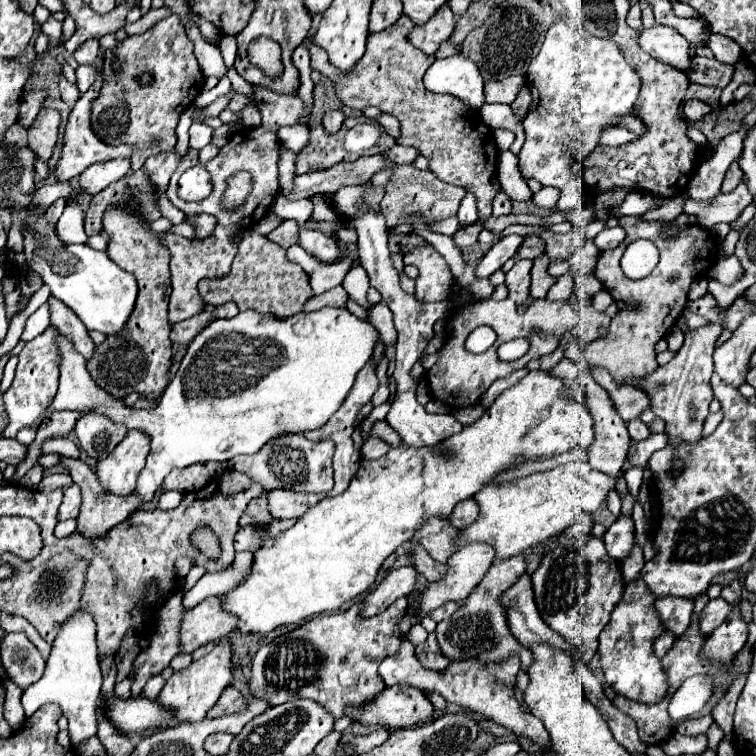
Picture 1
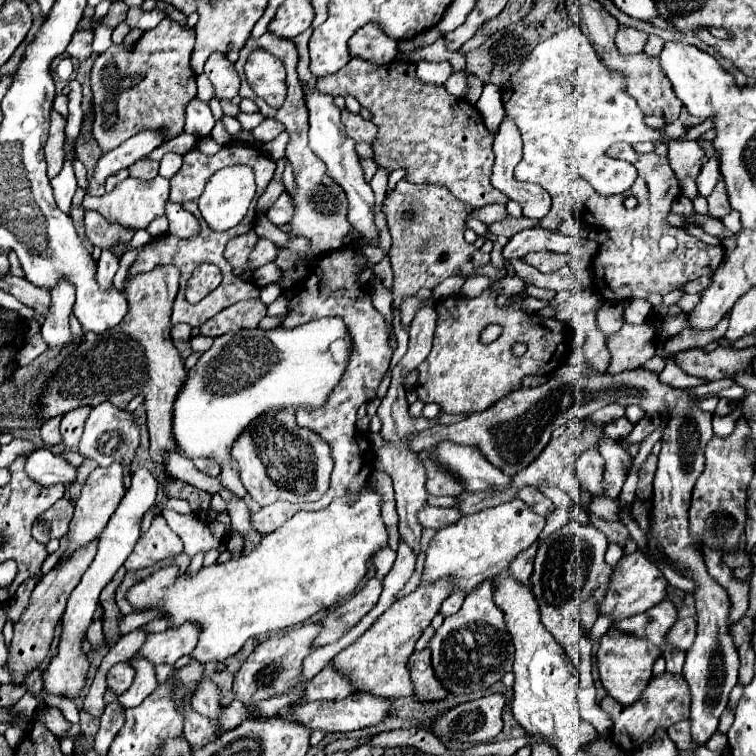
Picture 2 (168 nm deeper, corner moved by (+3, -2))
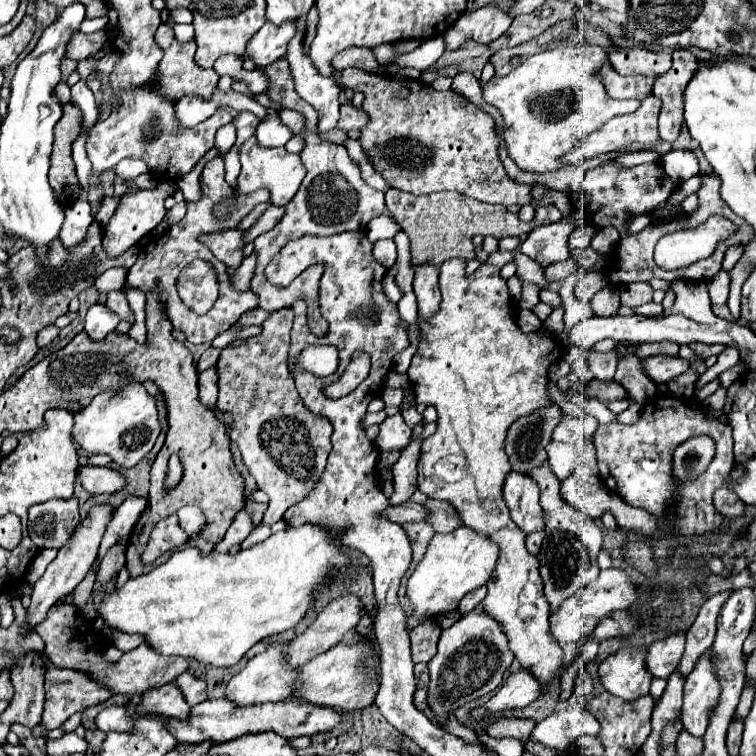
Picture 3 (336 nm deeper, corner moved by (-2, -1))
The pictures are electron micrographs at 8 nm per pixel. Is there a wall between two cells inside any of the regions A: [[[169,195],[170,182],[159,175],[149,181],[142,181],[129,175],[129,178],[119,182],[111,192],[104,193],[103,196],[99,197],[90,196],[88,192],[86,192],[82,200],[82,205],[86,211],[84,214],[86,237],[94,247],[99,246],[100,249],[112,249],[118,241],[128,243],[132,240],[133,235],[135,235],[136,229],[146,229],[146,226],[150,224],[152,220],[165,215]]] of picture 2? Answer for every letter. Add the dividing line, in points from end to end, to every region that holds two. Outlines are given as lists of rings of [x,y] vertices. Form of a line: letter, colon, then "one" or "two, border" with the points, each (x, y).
A: two, border (86, 211), (96, 209), (109, 222), (116, 222), (135, 229)

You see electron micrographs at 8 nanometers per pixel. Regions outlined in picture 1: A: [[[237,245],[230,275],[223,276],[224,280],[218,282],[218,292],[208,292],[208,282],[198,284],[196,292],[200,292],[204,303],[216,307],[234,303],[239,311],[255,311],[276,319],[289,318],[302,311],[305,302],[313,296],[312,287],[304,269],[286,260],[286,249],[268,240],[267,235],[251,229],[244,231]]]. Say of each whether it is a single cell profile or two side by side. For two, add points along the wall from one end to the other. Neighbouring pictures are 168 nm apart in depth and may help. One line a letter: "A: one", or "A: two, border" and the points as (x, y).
A: one

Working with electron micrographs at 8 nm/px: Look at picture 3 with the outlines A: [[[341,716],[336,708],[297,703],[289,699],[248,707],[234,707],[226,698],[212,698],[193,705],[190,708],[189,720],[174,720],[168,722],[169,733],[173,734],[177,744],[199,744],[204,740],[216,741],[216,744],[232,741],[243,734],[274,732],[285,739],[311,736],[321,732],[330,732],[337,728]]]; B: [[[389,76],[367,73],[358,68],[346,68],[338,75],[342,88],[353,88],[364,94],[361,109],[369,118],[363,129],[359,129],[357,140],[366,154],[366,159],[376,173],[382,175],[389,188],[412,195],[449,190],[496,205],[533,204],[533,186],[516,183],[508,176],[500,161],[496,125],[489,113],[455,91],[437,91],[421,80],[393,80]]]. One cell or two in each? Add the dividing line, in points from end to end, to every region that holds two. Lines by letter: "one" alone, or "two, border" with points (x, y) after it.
A: one
B: one

